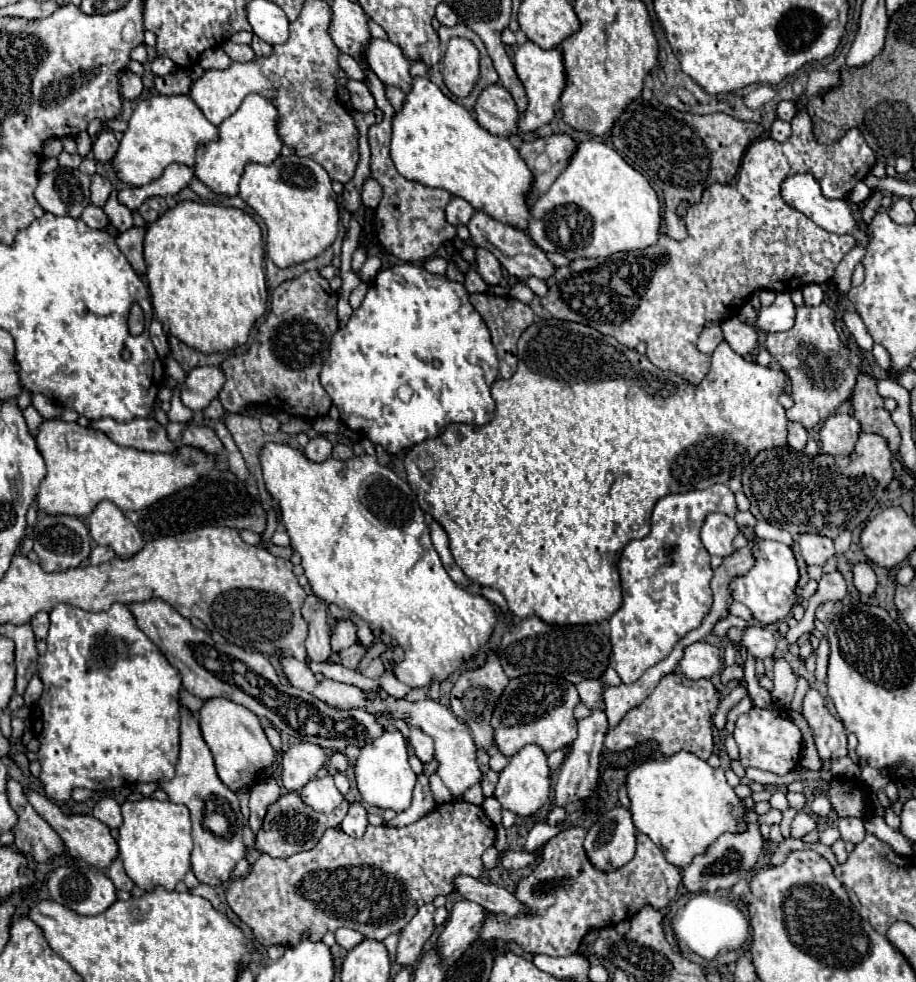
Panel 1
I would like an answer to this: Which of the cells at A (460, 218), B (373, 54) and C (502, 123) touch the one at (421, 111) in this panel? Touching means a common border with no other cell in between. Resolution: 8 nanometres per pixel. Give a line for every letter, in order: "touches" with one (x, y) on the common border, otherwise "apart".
A: touches (465, 200)
B: touches (411, 85)
C: touches (485, 128)

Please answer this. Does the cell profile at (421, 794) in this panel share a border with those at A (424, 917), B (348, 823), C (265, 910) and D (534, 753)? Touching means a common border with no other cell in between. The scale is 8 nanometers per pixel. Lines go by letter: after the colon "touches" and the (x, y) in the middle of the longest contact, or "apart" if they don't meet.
A: apart
B: apart
C: touches (411, 822)
D: apart

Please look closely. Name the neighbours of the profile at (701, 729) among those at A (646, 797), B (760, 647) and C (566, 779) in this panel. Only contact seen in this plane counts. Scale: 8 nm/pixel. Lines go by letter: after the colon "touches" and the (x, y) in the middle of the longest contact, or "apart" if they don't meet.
A: touches (690, 752)
B: apart
C: touches (604, 739)

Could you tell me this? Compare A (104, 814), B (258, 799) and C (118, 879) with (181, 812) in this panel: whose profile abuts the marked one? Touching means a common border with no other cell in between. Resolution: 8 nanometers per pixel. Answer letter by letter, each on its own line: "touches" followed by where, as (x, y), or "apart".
A: touches (121, 815)
B: apart
C: touches (125, 870)

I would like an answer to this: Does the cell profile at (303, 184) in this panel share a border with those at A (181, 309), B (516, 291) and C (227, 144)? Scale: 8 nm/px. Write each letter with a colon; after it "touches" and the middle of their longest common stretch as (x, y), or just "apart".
A: touches (265, 247)
B: apart
C: touches (254, 162)

